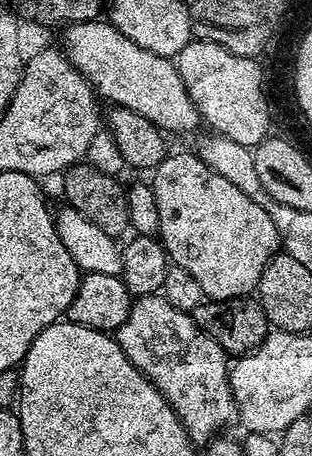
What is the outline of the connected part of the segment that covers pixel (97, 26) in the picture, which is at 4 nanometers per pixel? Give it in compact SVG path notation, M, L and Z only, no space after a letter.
M101 18L87 23L71 23L62 35L61 50L66 59L94 87L107 104L132 109L140 117L148 117L163 132L194 131L200 127L200 116L173 58L157 55L124 37Z

